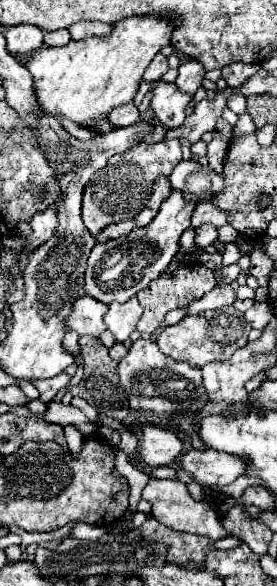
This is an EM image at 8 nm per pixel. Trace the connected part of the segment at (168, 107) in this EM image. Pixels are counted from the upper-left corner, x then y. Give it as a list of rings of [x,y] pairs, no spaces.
[[[163,80],[151,82],[151,104],[149,108],[155,112],[159,122],[169,130],[175,130],[185,120],[185,106],[191,102],[191,96],[177,92],[175,84],[167,84]]]

